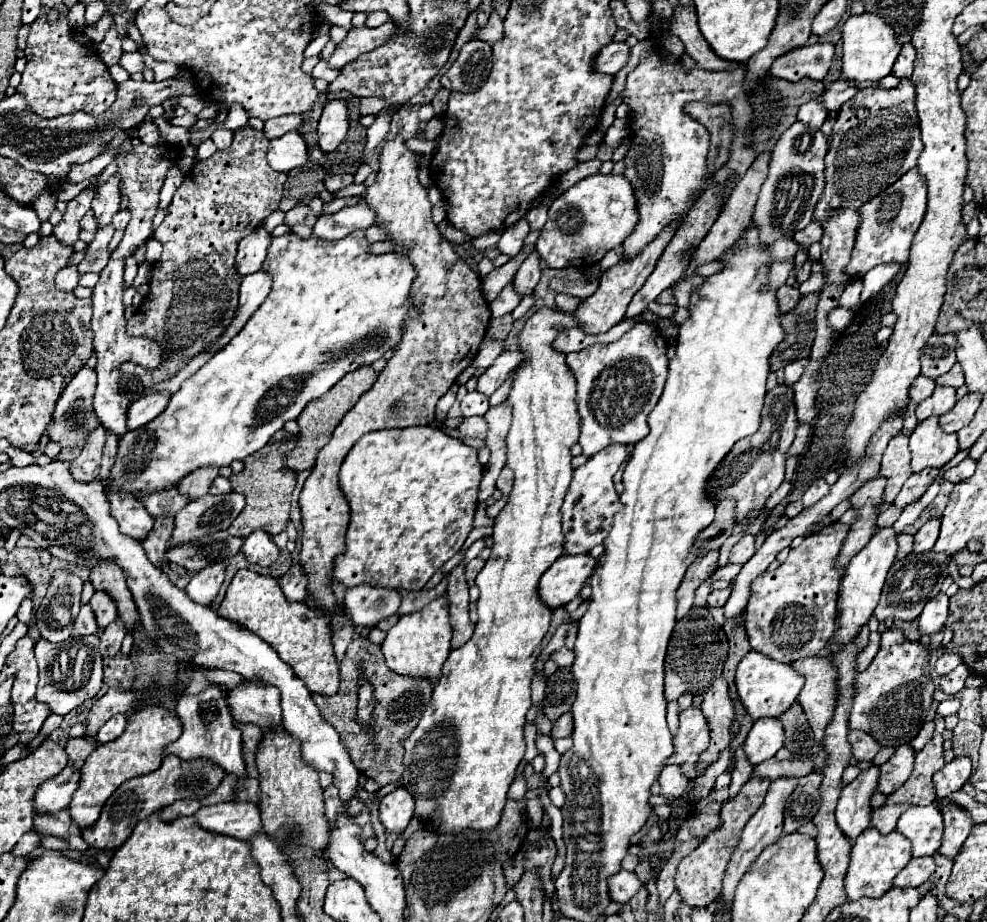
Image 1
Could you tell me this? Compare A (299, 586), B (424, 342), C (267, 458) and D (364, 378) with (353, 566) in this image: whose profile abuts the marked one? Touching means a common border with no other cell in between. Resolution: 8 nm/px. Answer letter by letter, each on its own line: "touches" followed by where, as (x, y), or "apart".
A: apart
B: touches (342, 489)
C: apart
D: apart

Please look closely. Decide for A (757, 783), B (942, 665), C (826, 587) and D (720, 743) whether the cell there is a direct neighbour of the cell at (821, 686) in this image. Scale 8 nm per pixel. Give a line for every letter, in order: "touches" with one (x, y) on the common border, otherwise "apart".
A: apart
B: apart
C: touches (808, 656)
D: apart

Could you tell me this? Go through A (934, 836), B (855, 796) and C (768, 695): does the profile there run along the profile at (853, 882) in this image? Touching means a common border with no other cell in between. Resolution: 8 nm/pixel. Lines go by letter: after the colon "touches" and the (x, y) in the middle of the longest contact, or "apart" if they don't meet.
A: touches (906, 838)
B: touches (860, 834)
C: apart

